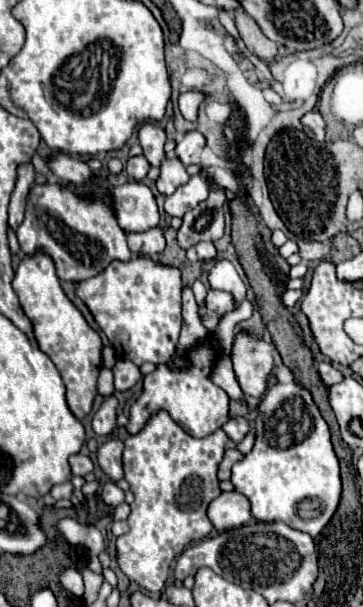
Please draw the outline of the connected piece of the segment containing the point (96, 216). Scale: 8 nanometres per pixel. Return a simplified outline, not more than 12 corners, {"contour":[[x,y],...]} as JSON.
{"contour":[[107,179],[33,183],[17,239],[73,283],[131,255]]}

